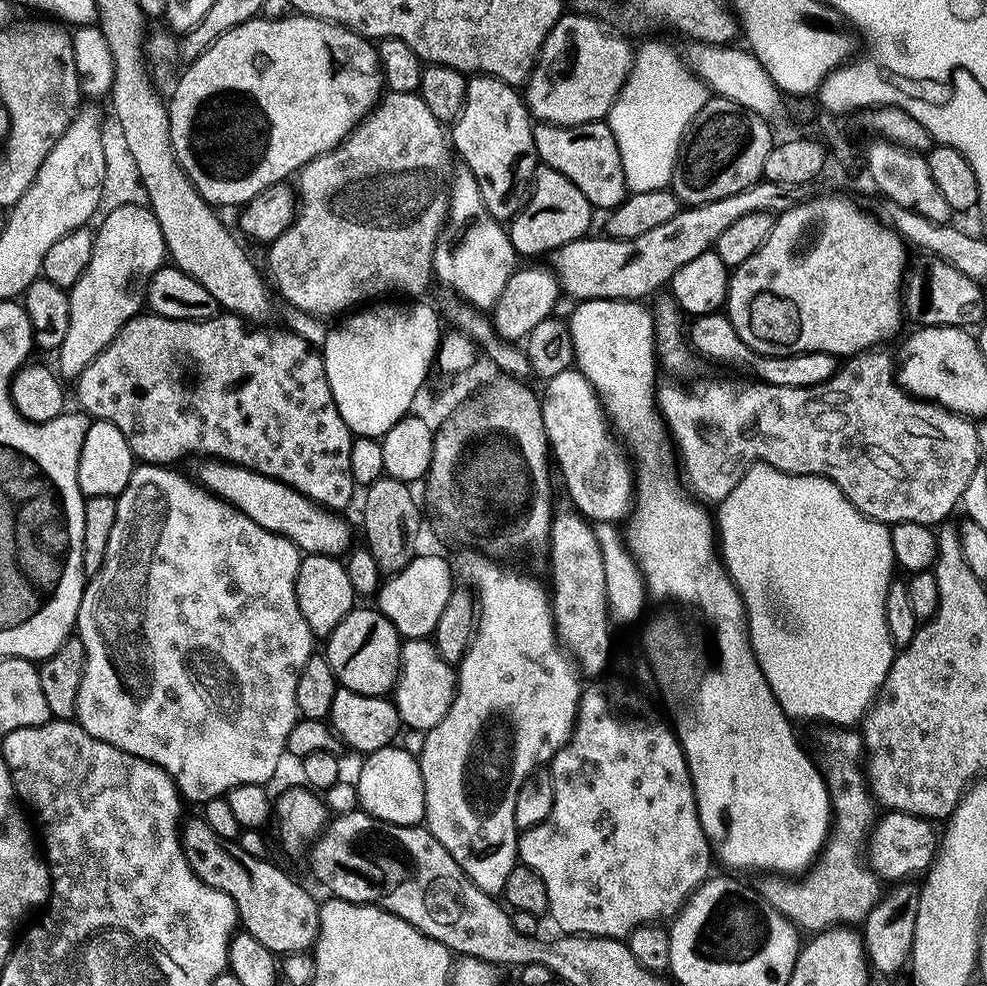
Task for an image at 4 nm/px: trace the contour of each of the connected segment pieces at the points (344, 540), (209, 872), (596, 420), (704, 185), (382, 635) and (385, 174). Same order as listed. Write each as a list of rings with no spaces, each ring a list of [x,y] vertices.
[[[204,462],[200,468],[199,483],[213,496],[231,504],[246,518],[258,522],[266,530],[285,536],[304,554],[343,557],[353,547],[352,528],[343,520],[339,511],[323,508],[298,490],[286,486],[280,480],[261,472],[243,468],[237,464]]]
[[[204,820],[183,821],[182,843],[186,862],[198,879],[230,894],[243,931],[275,954],[315,949],[320,929],[320,904],[290,873],[271,864],[271,859],[250,858],[250,854],[238,846],[231,848]]]
[[[575,367],[554,374],[554,378],[547,380],[543,387],[540,402],[542,422],[546,426],[548,446],[555,465],[559,473],[561,470],[564,474],[572,506],[589,522],[627,521],[634,503],[634,468],[621,441],[614,435],[596,387]]]
[[[717,95],[708,99],[688,124],[676,155],[670,190],[680,199],[681,205],[730,198],[730,194],[738,194],[738,190],[746,190],[761,179],[766,156],[774,145],[768,126],[767,119],[733,100]]]
[[[353,607],[351,612],[334,626],[326,638],[328,644],[322,648],[322,655],[328,660],[330,670],[341,688],[349,688],[358,694],[383,696],[391,693],[400,676],[400,631],[375,607]]]
[[[388,92],[388,93],[387,93],[387,94],[384,94],[384,95],[381,95],[381,96],[380,96],[380,98],[379,98],[379,99],[378,99],[378,100],[377,100],[377,101],[376,101],[376,104],[375,104],[375,107],[374,107],[374,108],[372,108],[372,110],[371,110],[371,111],[370,111],[370,112],[369,112],[369,114],[368,114],[368,115],[367,115],[367,116],[365,116],[365,117],[364,117],[364,119],[363,119],[363,120],[361,120],[361,121],[360,121],[360,123],[359,123],[359,124],[357,124],[357,125],[356,125],[356,127],[355,127],[355,128],[353,128],[353,129],[352,129],[352,132],[351,132],[351,133],[349,133],[349,135],[348,135],[348,136],[347,136],[347,137],[345,137],[345,139],[344,139],[344,140],[342,140],[342,141],[341,141],[341,143],[340,143],[340,144],[339,144],[339,145],[337,145],[337,147],[336,147],[336,148],[332,148],[332,149],[330,149],[330,150],[329,150],[329,151],[328,151],[328,152],[324,152],[324,153],[323,153],[323,154],[321,154],[321,156],[316,156],[316,157],[314,157],[314,159],[313,159],[313,160],[311,160],[311,161],[309,161],[309,163],[308,163],[308,164],[305,164],[305,165],[304,165],[304,167],[303,167],[303,168],[302,168],[302,169],[300,169],[300,171],[297,171],[297,172],[296,172],[296,174],[295,174],[295,176],[294,176],[294,191],[295,191],[295,193],[296,193],[296,195],[297,195],[297,197],[298,197],[298,207],[297,207],[297,209],[296,209],[296,217],[295,217],[295,218],[294,218],[294,219],[293,219],[293,220],[292,220],[292,225],[290,225],[290,227],[289,227],[289,228],[287,228],[287,229],[286,229],[286,230],[285,230],[285,231],[284,231],[284,232],[283,232],[283,234],[281,234],[281,236],[280,236],[280,237],[279,237],[279,238],[278,238],[278,239],[277,239],[277,240],[273,240],[273,241],[272,241],[272,243],[271,243],[271,244],[269,244],[269,245],[267,245],[267,248],[266,248],[266,252],[268,252],[268,272],[269,272],[269,274],[270,274],[270,275],[272,275],[272,280],[273,280],[273,281],[272,281],[272,280],[271,280],[271,283],[272,283],[272,284],[273,284],[273,285],[274,285],[274,288],[275,288],[275,284],[274,284],[274,283],[276,283],[276,288],[277,288],[277,290],[278,290],[278,291],[280,291],[280,296],[281,296],[281,298],[282,298],[282,299],[284,299],[284,300],[286,300],[286,301],[287,301],[287,302],[288,302],[288,303],[290,303],[290,304],[293,304],[293,305],[292,305],[292,306],[291,306],[291,307],[292,307],[292,308],[293,308],[293,309],[296,309],[296,310],[297,310],[297,311],[299,311],[299,312],[305,312],[305,313],[306,313],[306,314],[310,314],[310,315],[311,315],[311,316],[319,316],[319,317],[321,317],[321,318],[329,318],[329,317],[328,317],[328,316],[336,316],[336,315],[338,315],[338,314],[339,314],[339,312],[344,312],[344,311],[345,311],[345,312],[344,312],[344,313],[347,313],[347,312],[348,312],[348,311],[349,311],[349,310],[352,310],[352,309],[355,309],[355,308],[356,308],[356,307],[357,307],[357,306],[364,306],[364,305],[367,305],[367,304],[368,304],[368,303],[369,303],[369,302],[372,302],[372,301],[375,301],[375,300],[376,300],[376,299],[377,299],[377,298],[375,298],[375,296],[382,296],[382,297],[378,297],[378,298],[388,298],[388,297],[391,297],[391,296],[388,296],[388,295],[390,295],[390,294],[391,294],[391,292],[397,292],[397,294],[398,294],[398,295],[400,295],[400,296],[404,296],[404,297],[400,297],[400,298],[420,298],[420,297],[423,297],[423,296],[420,296],[420,295],[422,295],[422,294],[423,294],[423,292],[424,292],[424,291],[426,291],[426,290],[427,290],[427,288],[428,288],[428,287],[430,287],[430,286],[431,286],[431,284],[434,284],[434,273],[433,273],[433,271],[432,271],[432,259],[433,259],[433,258],[434,258],[434,250],[435,250],[435,249],[436,249],[436,243],[437,243],[437,242],[438,242],[438,241],[439,241],[439,240],[440,240],[440,233],[441,233],[441,232],[443,232],[443,230],[444,230],[444,226],[445,226],[445,223],[446,223],[446,221],[447,221],[447,219],[448,219],[448,189],[449,189],[449,187],[450,187],[450,167],[449,167],[449,168],[448,168],[448,152],[449,152],[449,156],[450,156],[450,148],[449,148],[449,145],[448,145],[448,144],[447,144],[447,143],[446,143],[446,132],[445,132],[445,129],[444,129],[444,132],[443,132],[443,130],[442,130],[442,129],[440,129],[440,128],[443,128],[443,127],[442,127],[442,121],[440,121],[440,120],[439,120],[439,119],[438,119],[438,118],[434,118],[434,114],[430,114],[430,109],[429,109],[429,108],[428,108],[428,107],[426,107],[426,102],[422,102],[422,98],[421,98],[421,97],[420,97],[420,95],[418,95],[418,94],[417,94],[417,93],[414,93],[414,92]]]

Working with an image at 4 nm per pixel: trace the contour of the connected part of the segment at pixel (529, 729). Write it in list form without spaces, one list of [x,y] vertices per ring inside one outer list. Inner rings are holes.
[[[476,550],[465,551],[465,556],[460,560],[460,568],[458,564],[458,572],[465,576],[470,583],[476,584],[474,587],[474,596],[478,601],[478,615],[476,618],[476,630],[472,634],[472,643],[468,645],[466,651],[464,651],[464,657],[458,661],[458,667],[455,669],[456,673],[456,693],[454,698],[450,702],[450,710],[446,710],[446,718],[442,718],[442,722],[438,722],[438,726],[431,728],[425,735],[425,745],[422,746],[422,750],[418,755],[420,762],[420,769],[422,770],[422,782],[424,783],[424,793],[426,794],[426,806],[424,807],[424,814],[426,817],[426,827],[429,832],[434,834],[434,838],[438,838],[438,842],[442,842],[442,846],[446,846],[446,850],[450,850],[450,858],[454,858],[454,862],[458,862],[458,866],[462,866],[462,870],[471,878],[474,882],[474,886],[478,886],[484,892],[491,892],[493,894],[503,893],[504,887],[506,886],[506,878],[510,878],[510,870],[514,870],[518,863],[518,829],[514,822],[514,798],[518,798],[518,786],[522,786],[522,782],[526,782],[526,778],[531,772],[537,771],[541,766],[547,765],[550,760],[550,748],[548,752],[548,743],[552,743],[552,746],[559,746],[564,744],[572,737],[572,728],[576,725],[576,711],[580,705],[580,693],[582,691],[581,673],[578,671],[573,659],[568,655],[567,651],[562,647],[557,634],[556,634],[556,623],[552,617],[552,602],[550,599],[550,592],[547,587],[544,588],[535,580],[532,576],[527,576],[524,572],[515,572],[512,568],[503,568],[500,565],[499,559],[493,558],[488,554],[481,554]]]

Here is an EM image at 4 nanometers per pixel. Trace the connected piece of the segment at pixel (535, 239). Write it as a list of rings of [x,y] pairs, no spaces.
[[[537,167],[534,183],[531,185],[528,199],[520,207],[518,215],[513,216],[507,225],[508,237],[514,246],[517,257],[540,256],[550,254],[555,248],[566,246],[566,242],[585,239],[589,235],[594,209],[591,202],[558,170]]]

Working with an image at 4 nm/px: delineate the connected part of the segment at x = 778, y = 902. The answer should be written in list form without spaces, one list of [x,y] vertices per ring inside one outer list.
[[[824,726],[821,729],[814,759],[824,776],[824,785],[832,803],[833,817],[828,839],[812,867],[799,878],[768,874],[758,884],[760,895],[797,929],[808,931],[808,934],[825,932],[840,925],[859,925],[882,895],[882,880],[866,863],[866,849],[878,819],[878,805],[868,787],[863,735],[852,726]]]

